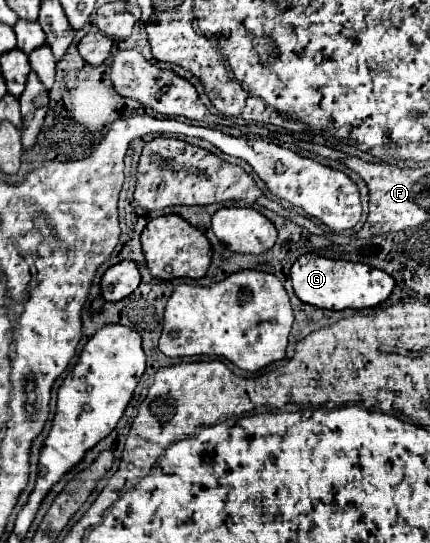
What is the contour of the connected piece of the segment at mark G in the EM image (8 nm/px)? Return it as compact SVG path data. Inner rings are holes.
M304 254L292 266L292 284L296 296L310 306L326 310L344 310L344 308L374 308L384 302L394 290L394 278L378 268L366 266L362 262L348 260L328 260L318 254Z

